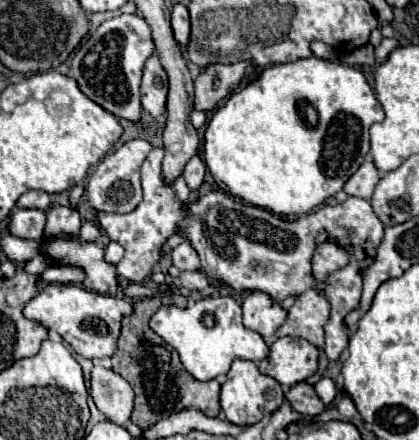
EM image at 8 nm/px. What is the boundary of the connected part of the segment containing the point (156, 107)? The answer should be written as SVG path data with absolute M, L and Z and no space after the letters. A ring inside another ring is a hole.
M151 54L143 66L143 82L141 82L141 98L143 108L151 116L165 114L167 100L167 72L163 70L159 56Z

